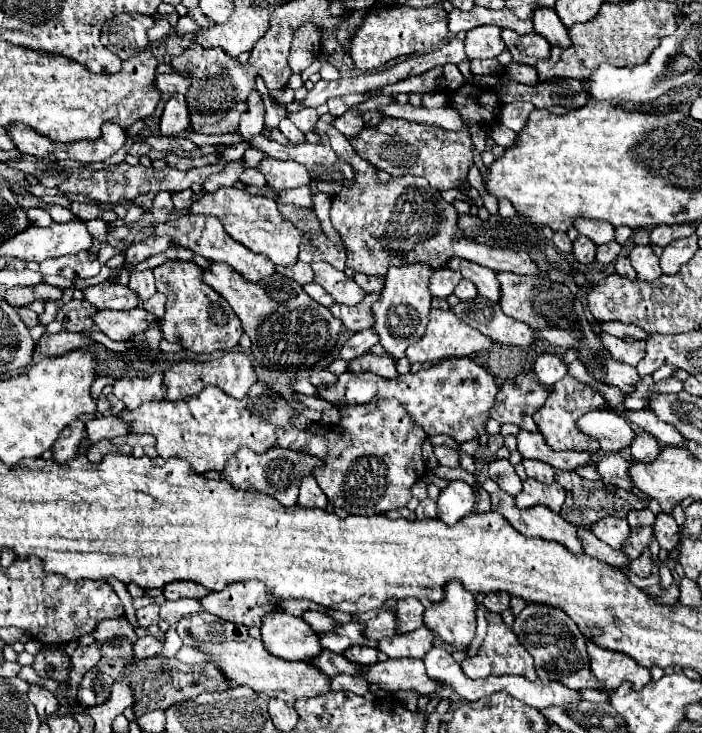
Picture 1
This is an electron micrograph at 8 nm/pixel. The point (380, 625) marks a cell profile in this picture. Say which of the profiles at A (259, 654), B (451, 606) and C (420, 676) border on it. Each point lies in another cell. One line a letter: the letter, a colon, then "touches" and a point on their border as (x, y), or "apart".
A: apart
B: apart
C: apart

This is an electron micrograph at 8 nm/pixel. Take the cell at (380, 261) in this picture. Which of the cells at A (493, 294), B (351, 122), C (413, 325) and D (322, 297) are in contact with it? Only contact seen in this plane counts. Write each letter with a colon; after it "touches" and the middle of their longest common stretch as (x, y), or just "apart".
A: touches (472, 261)
B: touches (339, 131)
C: touches (407, 264)
D: apart

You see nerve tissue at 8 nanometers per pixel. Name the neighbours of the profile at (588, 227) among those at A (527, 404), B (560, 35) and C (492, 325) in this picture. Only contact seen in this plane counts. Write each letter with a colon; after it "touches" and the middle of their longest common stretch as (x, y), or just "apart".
A: apart
B: apart
C: apart

